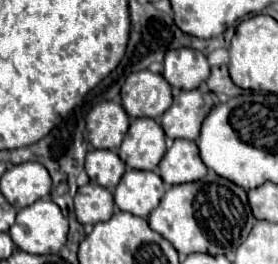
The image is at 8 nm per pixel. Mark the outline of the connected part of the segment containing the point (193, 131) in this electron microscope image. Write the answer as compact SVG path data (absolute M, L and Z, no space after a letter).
M179 91L173 97L173 105L161 117L161 127L165 135L171 139L197 139L203 119L217 103L219 99L211 91Z

